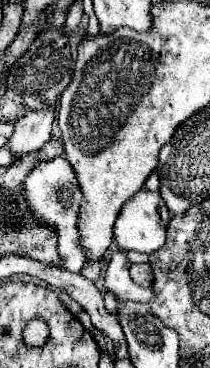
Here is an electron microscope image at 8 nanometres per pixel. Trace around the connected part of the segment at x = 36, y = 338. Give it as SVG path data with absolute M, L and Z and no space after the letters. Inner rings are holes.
M33 319L33 321L27 325L27 329L25 329L25 333L23 333L23 339L25 339L27 345L39 347L39 345L43 345L43 343L47 341L47 335L49 335L49 327L47 327L41 319Z

